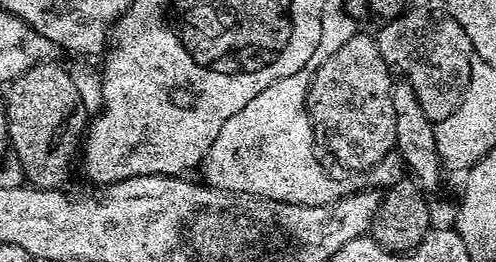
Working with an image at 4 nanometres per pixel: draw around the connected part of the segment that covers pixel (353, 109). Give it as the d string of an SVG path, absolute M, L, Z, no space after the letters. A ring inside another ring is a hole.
M356 33L323 63L314 68L307 89L307 105L311 112L311 127L315 131L316 144L321 145L347 171L367 171L379 166L385 156L396 150L396 114L391 92L393 76L387 68L385 54L374 38Z

